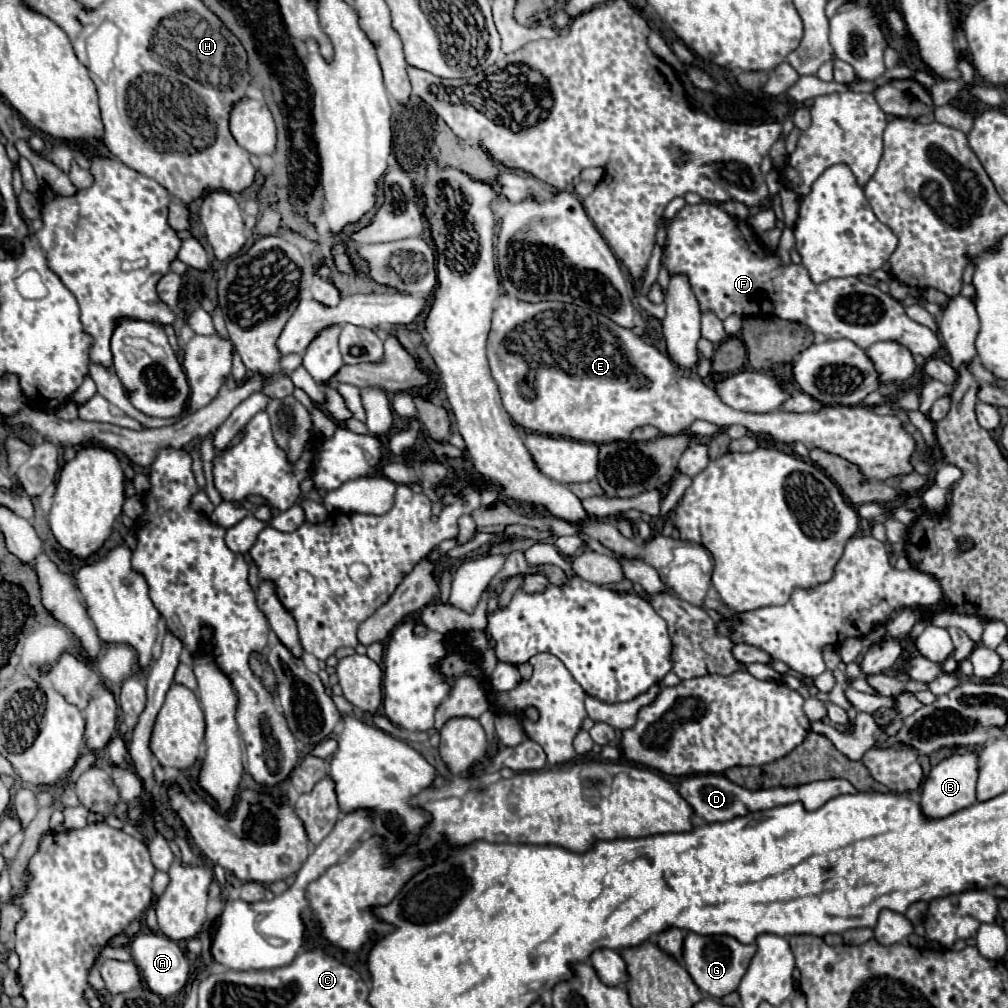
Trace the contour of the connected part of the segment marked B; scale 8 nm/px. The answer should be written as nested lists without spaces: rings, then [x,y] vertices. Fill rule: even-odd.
[[[974,751],[964,753],[964,755],[956,753],[940,761],[936,767],[930,769],[928,777],[922,783],[922,799],[920,799],[922,815],[928,819],[942,819],[960,809],[966,809],[968,805],[974,805],[976,803],[976,779],[978,779],[978,761],[976,761]]]

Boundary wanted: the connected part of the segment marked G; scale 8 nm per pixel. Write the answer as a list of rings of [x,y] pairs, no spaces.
[[[688,931],[684,937],[682,961],[684,961],[686,971],[694,979],[694,983],[700,987],[700,991],[710,997],[720,999],[738,989],[738,983],[744,977],[756,949],[758,947],[754,943],[744,945],[730,935],[698,935],[698,933]]]

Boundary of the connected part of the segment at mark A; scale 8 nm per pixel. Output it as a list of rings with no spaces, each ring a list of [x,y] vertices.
[[[142,931],[132,939],[130,951],[132,951],[132,957],[134,957],[138,969],[144,975],[146,985],[154,993],[158,993],[162,997],[170,997],[170,995],[176,995],[178,991],[184,989],[188,975],[190,975],[190,965],[188,965],[184,953],[180,951],[180,947],[172,939],[164,937],[162,933],[144,933]]]

